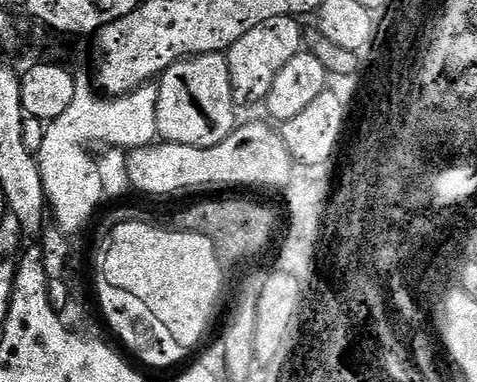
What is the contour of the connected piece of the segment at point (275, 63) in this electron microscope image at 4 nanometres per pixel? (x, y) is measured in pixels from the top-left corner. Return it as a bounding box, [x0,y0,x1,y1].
[225,16,304,105]

